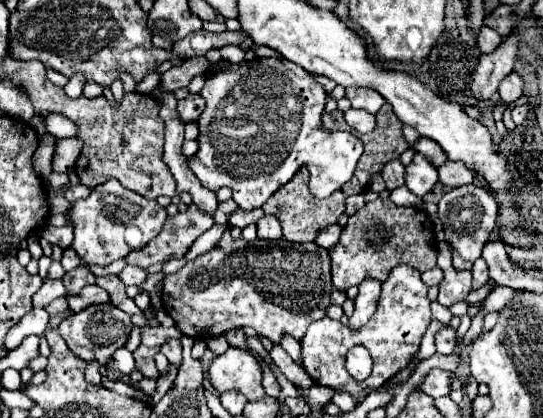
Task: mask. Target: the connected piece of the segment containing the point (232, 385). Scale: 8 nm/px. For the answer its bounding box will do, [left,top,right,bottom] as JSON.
[208,348,266,402]

